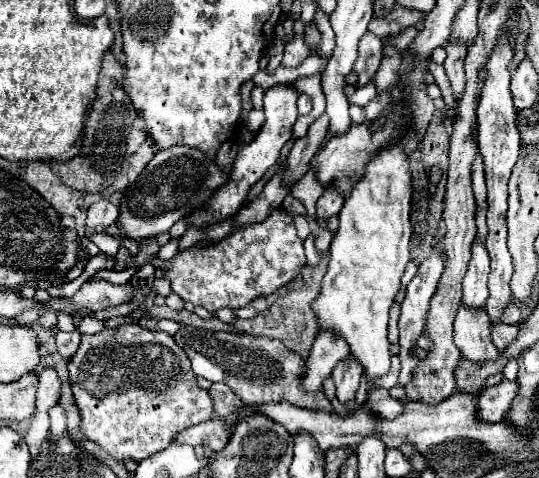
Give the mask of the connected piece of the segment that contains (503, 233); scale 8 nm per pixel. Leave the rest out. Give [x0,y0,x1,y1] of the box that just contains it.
[478,28,520,322]

